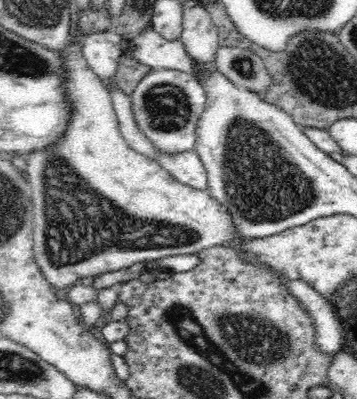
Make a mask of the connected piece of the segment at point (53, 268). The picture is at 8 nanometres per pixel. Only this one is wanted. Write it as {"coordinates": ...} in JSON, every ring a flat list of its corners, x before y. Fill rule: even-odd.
{"coordinates":[[79,24,77,25,77,30,78,33,72,36,71,41,67,41,67,45,64,45,64,49,55,52,60,55,60,59,62,59,61,66,63,66,63,70,65,70,65,75,63,75,63,79,61,79,61,88,63,88,65,100,67,100,67,104,69,104,69,108,71,108,71,111,69,111,70,119,68,120,68,129,63,132,63,135,61,135,59,139,55,139,55,143,47,145,47,149,31,151,29,155,25,155,26,168,23,171,31,186,32,193,34,259,37,261,41,273,43,273,43,279,51,284,51,288,55,290,55,293,62,296,67,289,75,285,75,283,79,283,79,281,85,279,85,277,96,278,97,276,109,273,109,271,119,271,129,268,141,261,158,260,162,257,171,257,171,255,197,253,197,251,201,251,201,249,220,246,221,243,225,243,225,241,242,239,238,237,237,232,235,232,233,220,231,220,231,216,227,216,227,210,223,209,223,205,215,202,215,199,211,197,211,194,207,192,207,190,191,188,191,186,177,181,169,175,167,170,161,167,159,162,131,149,131,146,124,140,119,130,118,119,108,86,105,85,100,77,91,69,91,66,87,64,85,60,85,56,83,56,81,44,81,37,83,37,83,34,80,33]]}

